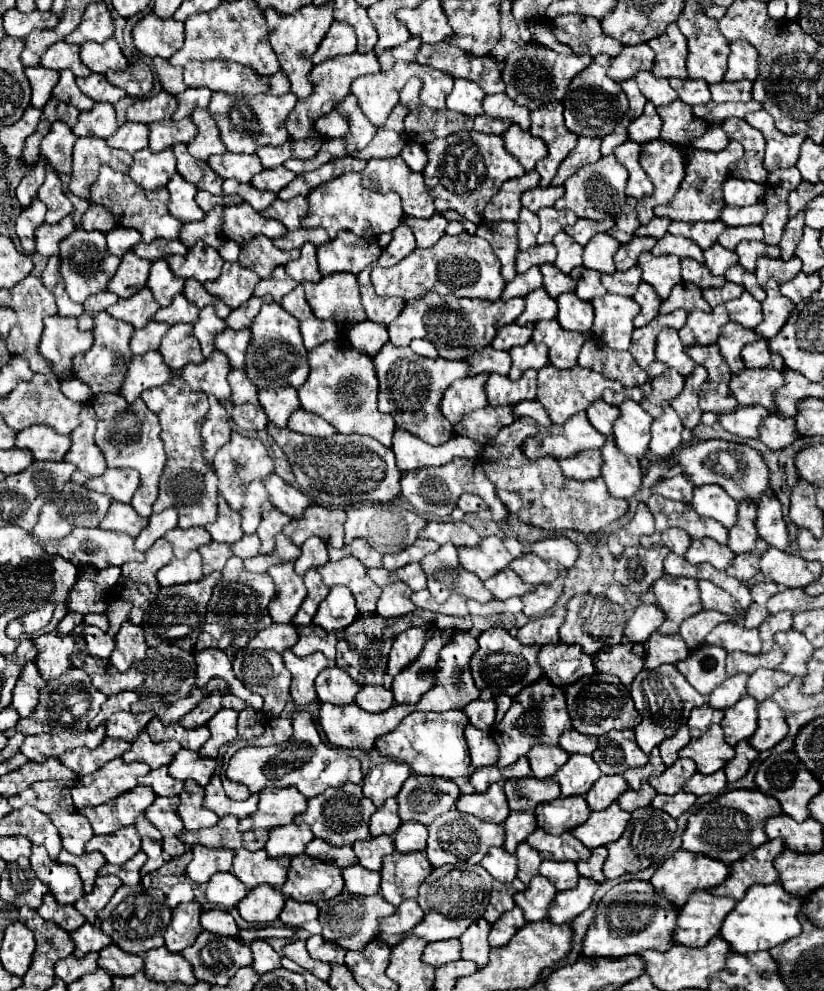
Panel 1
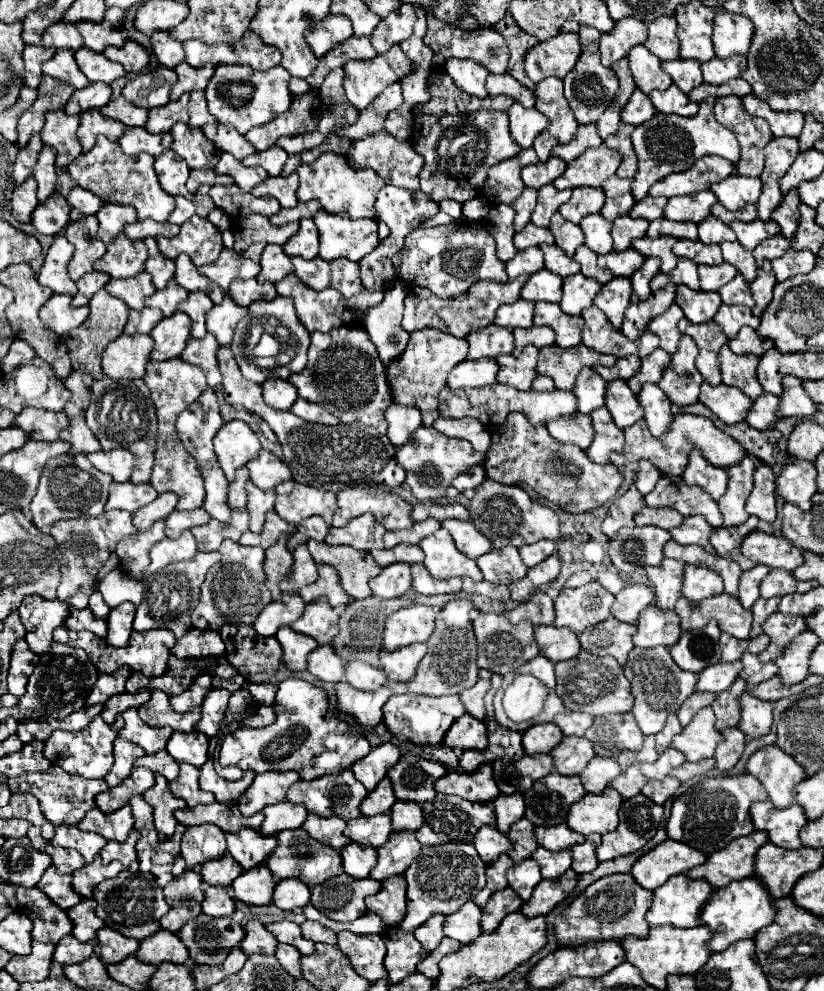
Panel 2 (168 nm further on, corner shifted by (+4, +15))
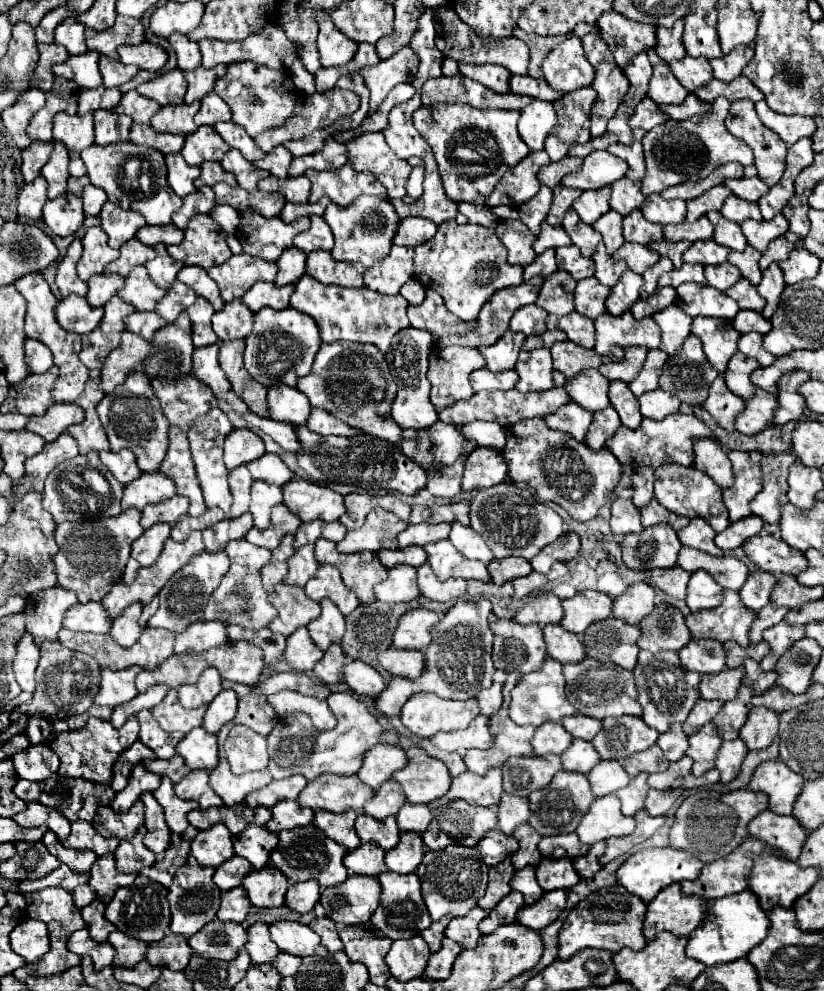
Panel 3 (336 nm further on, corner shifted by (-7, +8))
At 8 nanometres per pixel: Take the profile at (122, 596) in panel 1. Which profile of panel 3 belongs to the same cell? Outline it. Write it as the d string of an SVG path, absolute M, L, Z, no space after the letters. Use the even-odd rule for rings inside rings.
M155 523L155 527L147 529L131 547L131 557L135 557L141 567L151 567L163 551L163 543L171 533L171 525Z

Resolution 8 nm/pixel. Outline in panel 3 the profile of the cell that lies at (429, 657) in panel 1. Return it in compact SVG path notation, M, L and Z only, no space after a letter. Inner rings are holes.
M391 647L379 655L379 663L393 677L417 679L425 669L425 655L421 651L399 651Z

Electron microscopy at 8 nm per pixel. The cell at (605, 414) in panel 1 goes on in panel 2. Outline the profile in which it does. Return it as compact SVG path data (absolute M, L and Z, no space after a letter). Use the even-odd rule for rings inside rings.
M584 368L576 380L576 388L572 388L578 400L578 410L582 414L590 414L592 410L604 406L604 392L606 392L606 380L596 376L592 368Z

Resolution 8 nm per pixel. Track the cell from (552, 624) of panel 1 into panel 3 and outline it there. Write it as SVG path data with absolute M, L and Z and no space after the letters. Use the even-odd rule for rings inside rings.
M543 593L537 599L531 599L515 615L515 621L523 623L523 625L527 625L527 623L537 623L537 625L561 623L561 619L563 619L561 601L553 593Z

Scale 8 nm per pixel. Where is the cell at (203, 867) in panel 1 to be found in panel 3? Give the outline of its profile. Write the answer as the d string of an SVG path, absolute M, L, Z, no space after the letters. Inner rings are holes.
M213 825L205 831L199 831L191 843L191 855L201 867L219 867L219 863L235 855L231 833L225 825Z

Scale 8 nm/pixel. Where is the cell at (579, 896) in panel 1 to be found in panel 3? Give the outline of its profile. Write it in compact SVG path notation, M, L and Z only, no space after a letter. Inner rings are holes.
M563 889L547 891L543 893L543 899L539 899L539 903L523 907L517 915L517 921L523 923L525 927L541 931L549 923L553 923L565 907L567 907L567 891Z

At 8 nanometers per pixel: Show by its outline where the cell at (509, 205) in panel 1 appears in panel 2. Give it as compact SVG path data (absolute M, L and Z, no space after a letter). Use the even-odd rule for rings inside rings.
M534 148L522 150L518 156L508 158L500 164L494 164L488 170L488 178L484 182L484 196L492 204L512 204L524 190L524 182L520 178L520 170L528 164L536 164L538 156Z

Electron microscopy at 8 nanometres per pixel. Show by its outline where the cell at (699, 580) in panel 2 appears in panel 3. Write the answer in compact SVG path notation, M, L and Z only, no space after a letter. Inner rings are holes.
M697 571L689 579L685 601L691 611L717 607L723 601L723 587L705 571Z

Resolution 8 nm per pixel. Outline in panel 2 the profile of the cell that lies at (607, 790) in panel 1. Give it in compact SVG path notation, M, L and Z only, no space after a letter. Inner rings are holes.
M594 756L586 764L584 772L580 772L580 778L582 778L586 792L596 794L596 792L602 792L618 774L620 774L620 766L618 766L616 758Z

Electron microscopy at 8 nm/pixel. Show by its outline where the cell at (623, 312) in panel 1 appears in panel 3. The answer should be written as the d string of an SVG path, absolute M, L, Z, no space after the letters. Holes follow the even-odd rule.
M633 271L623 273L623 279L611 289L611 295L607 297L607 311L615 317L623 315L625 311L631 309L631 305L639 299L639 291L643 285L643 277L635 275Z

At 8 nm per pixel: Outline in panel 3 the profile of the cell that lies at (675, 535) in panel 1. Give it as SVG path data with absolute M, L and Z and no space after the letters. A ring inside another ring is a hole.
M653 499L647 507L641 509L641 523L643 523L643 527L653 527L653 525L659 525L659 523L667 523L675 531L679 531L679 529L687 527L689 519L687 517L679 517L679 515L667 511L659 503L655 503L655 499Z

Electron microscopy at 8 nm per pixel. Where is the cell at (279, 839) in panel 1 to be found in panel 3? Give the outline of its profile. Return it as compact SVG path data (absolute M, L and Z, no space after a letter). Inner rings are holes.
M283 801L271 809L273 817L267 823L271 833L291 831L295 827L307 827L313 821L313 811L307 807L299 807L297 801Z

